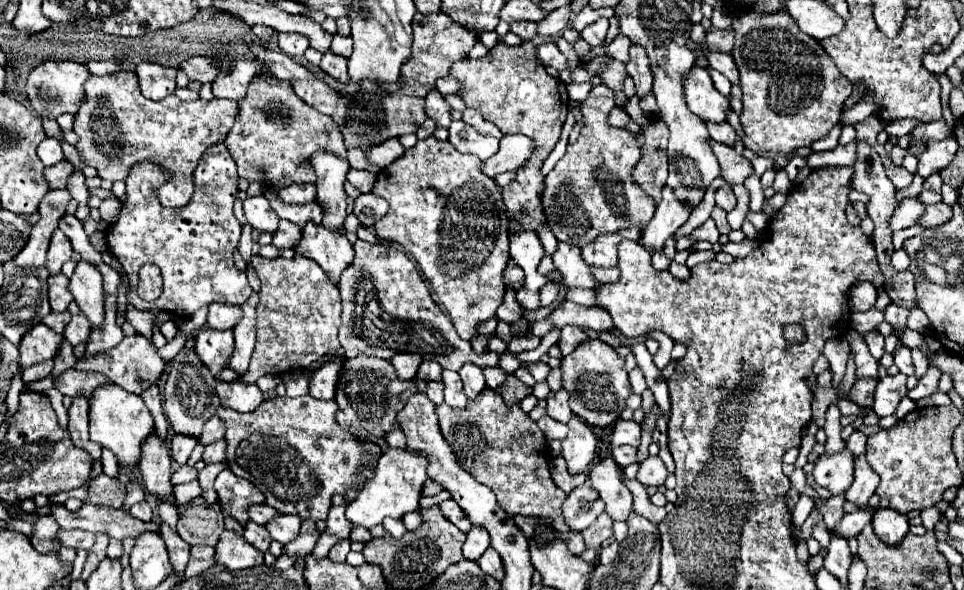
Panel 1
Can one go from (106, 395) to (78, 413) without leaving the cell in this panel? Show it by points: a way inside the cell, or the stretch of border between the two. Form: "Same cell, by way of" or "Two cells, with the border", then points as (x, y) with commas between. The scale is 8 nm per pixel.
Two cells, with the border (88, 399), (90, 439), (93, 442), (96, 442), (99, 446), (101, 446), (102, 449)

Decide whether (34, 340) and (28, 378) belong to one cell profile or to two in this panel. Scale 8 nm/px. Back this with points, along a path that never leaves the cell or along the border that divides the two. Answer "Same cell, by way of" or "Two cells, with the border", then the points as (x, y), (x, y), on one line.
Two cells, with the border (22, 369), (30, 368), (31, 366), (38, 364), (39, 362), (46, 362), (49, 360), (53, 361)

